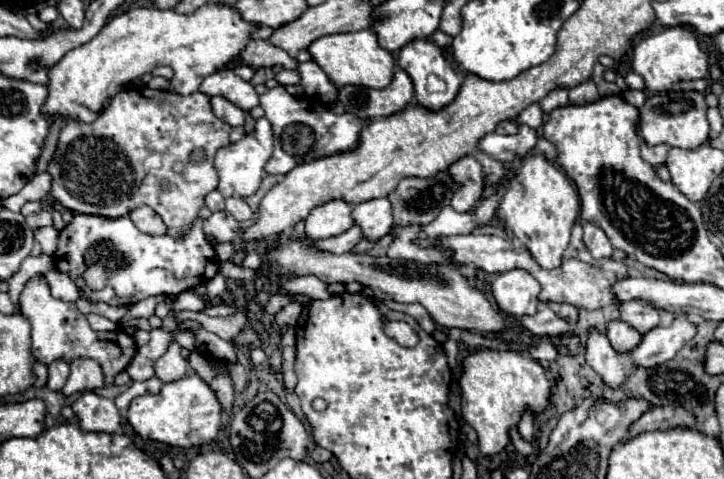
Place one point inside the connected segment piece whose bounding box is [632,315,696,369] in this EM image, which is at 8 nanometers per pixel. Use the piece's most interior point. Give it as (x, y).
(661, 344)

